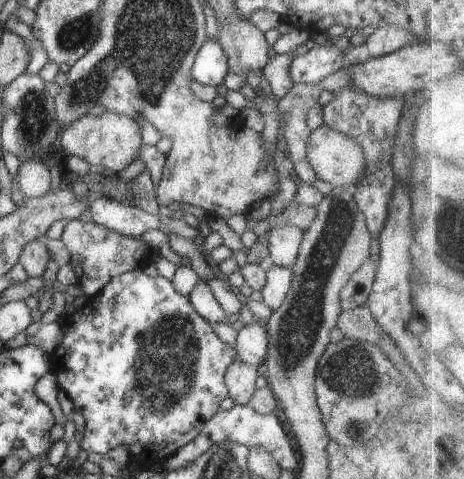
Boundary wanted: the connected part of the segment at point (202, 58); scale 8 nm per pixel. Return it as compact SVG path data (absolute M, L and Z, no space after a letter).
M206 40L198 50L192 65L192 79L205 86L222 85L228 75L228 57L220 43Z

